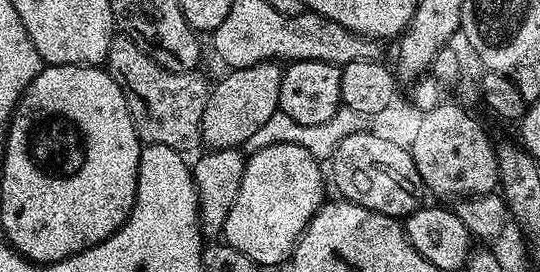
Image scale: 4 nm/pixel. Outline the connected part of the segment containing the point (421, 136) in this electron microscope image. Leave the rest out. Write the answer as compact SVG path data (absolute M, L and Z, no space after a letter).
M439 102L430 111L423 111L417 139L409 150L423 185L438 196L485 196L499 187L495 141L490 141L489 134L458 104Z

